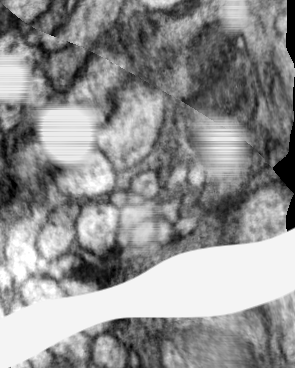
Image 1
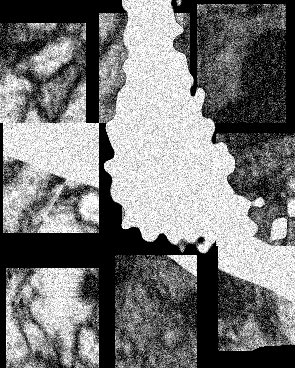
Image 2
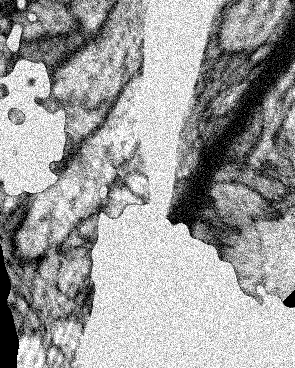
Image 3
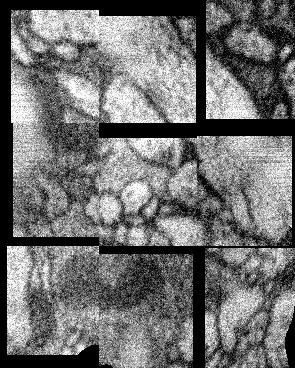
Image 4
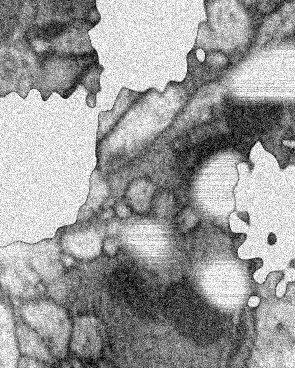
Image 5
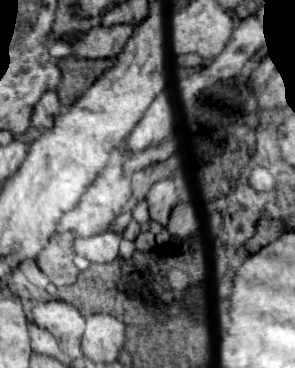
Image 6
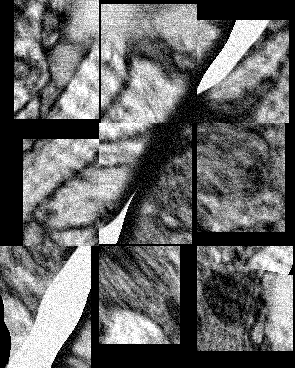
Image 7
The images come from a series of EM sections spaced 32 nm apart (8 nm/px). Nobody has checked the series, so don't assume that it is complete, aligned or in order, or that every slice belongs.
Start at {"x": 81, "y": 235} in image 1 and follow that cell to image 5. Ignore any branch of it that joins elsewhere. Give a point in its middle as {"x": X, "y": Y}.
{"x": 85, "y": 244}

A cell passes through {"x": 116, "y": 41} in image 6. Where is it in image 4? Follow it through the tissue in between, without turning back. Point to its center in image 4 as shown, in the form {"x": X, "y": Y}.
{"x": 244, "y": 40}

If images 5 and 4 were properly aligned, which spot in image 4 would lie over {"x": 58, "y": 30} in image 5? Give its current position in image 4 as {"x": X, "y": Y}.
{"x": 266, "y": 34}

